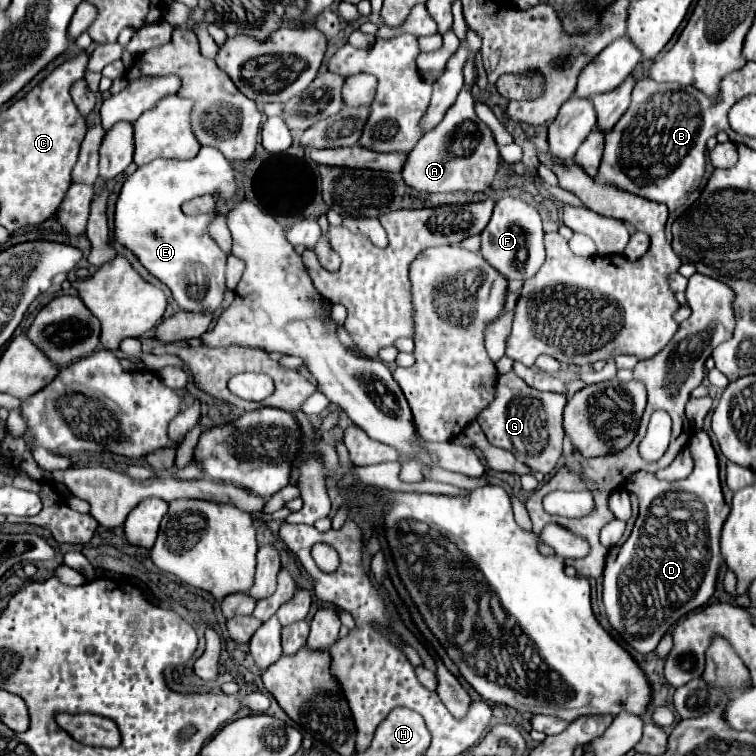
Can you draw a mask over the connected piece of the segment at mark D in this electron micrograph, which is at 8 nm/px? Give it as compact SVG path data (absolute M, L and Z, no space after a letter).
M698 431L688 445L694 471L682 481L658 481L652 479L652 473L638 473L626 489L640 499L640 515L636 519L634 531L628 541L620 547L612 547L606 557L604 569L604 609L610 625L624 637L624 641L640 653L650 653L656 649L662 635L674 625L680 617L692 609L704 605L716 585L718 567L720 567L720 531L730 515L730 507L724 501L718 477L718 459L712 447L712 441L706 431Z

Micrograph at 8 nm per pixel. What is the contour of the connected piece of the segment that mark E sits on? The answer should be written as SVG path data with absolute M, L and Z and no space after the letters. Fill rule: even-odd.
M202 147L198 155L190 161L170 161L170 159L154 159L152 163L146 163L132 173L120 191L120 197L116 201L116 213L114 213L114 239L124 245L128 251L132 251L142 267L154 275L160 283L164 283L170 291L174 301L180 305L184 311L194 311L194 313L214 313L218 311L222 299L224 299L224 271L226 271L226 255L224 251L216 245L216 241L208 233L208 225L216 219L216 215L226 213L232 209L234 201L240 197L240 185L236 183L234 169L226 157L214 147ZM193 191L208 191L210 195L218 197L224 201L224 207L216 207L210 213L202 215L184 215L180 205L190 199Z

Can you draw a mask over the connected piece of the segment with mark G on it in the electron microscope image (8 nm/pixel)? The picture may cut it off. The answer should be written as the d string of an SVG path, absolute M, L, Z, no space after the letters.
M516 373L498 377L498 391L494 403L478 415L478 423L494 447L510 451L518 461L534 471L550 473L562 455L562 411L566 397L560 393L542 393L532 387L524 387L524 381Z

